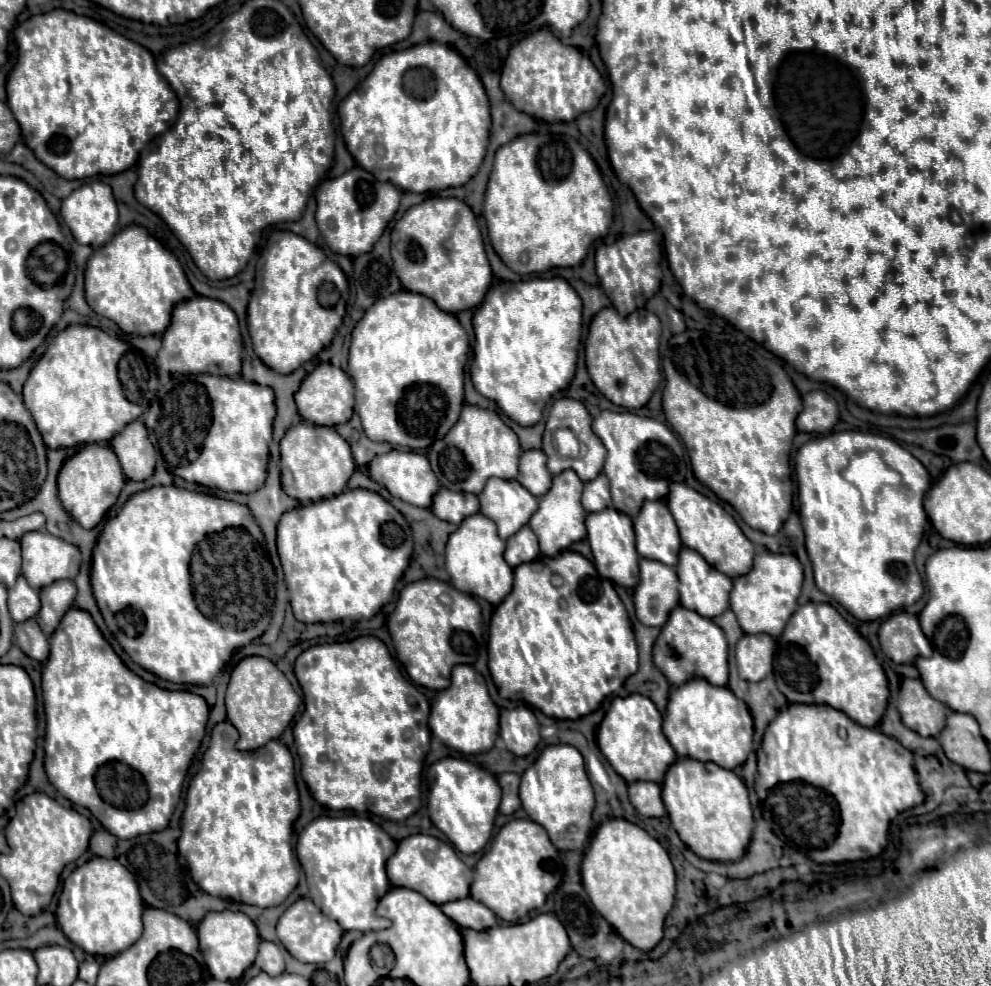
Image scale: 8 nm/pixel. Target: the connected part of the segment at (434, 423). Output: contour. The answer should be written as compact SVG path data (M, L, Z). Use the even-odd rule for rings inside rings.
M396 291L378 299L352 331L348 373L356 387L356 411L366 437L410 449L426 449L454 427L464 405L464 365L468 337L456 315L440 311L432 299L412 291Z

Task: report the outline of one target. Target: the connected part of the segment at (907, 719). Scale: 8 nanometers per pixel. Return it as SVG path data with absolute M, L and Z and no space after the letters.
M904 679L898 711L904 725L922 737L938 737L944 729L946 707L928 695L920 679Z

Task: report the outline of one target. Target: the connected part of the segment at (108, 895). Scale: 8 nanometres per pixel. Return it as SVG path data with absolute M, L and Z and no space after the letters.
M92 857L66 881L56 909L56 921L64 935L92 955L112 957L126 951L142 935L144 901L134 875L116 859Z

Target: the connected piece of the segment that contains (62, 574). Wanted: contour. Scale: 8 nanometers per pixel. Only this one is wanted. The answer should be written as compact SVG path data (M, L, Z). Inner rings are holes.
M30 531L20 539L22 545L22 575L28 585L34 589L42 589L60 579L74 579L80 571L80 551L76 545L66 543L60 537L50 535L48 531Z

